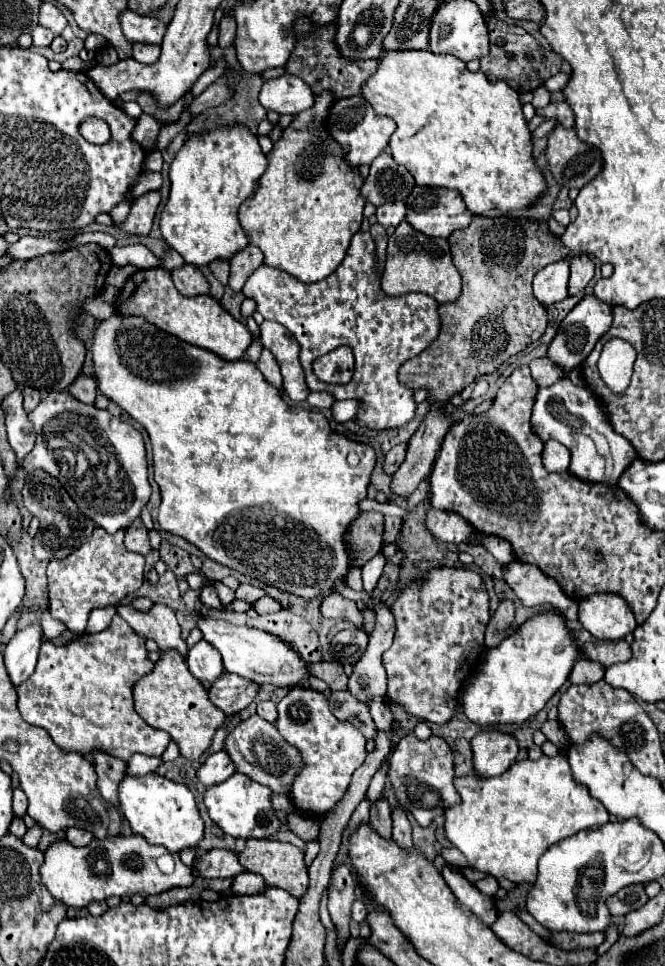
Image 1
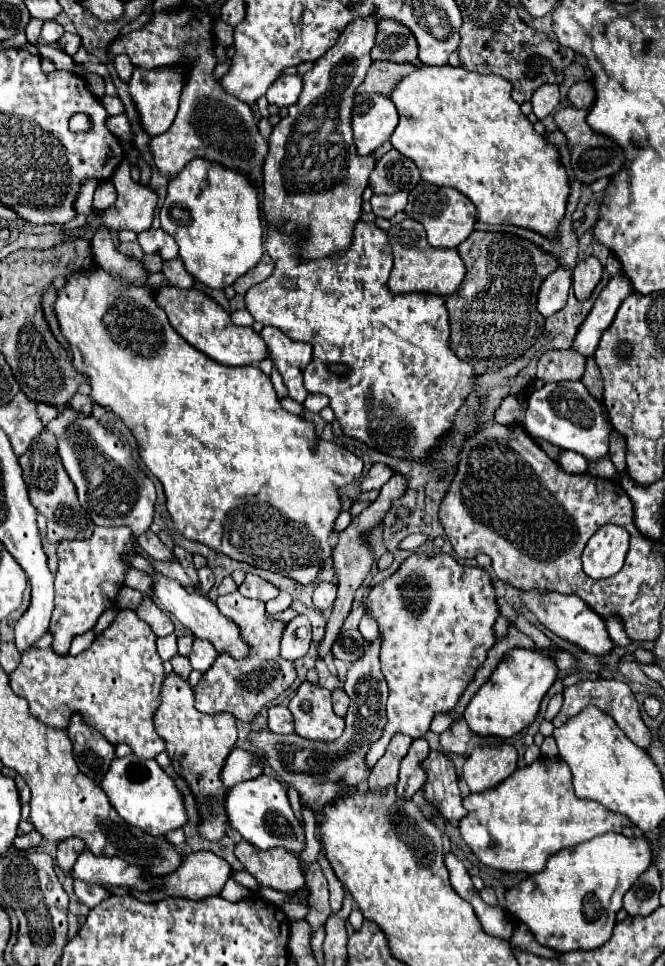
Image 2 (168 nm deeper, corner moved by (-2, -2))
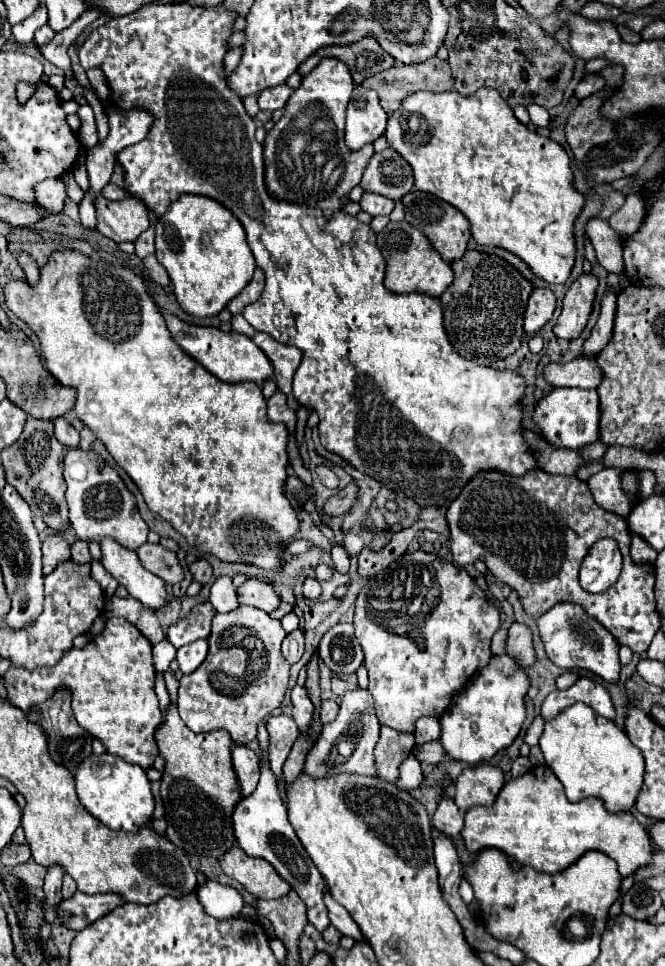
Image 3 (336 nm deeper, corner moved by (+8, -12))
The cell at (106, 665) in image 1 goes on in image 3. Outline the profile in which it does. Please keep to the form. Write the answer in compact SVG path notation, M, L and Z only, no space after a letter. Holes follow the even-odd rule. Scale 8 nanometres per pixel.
M112 617L106 621L106 627L96 639L92 639L84 649L66 651L64 659L54 667L36 667L34 671L22 667L10 667L4 675L4 685L8 691L8 701L22 709L24 713L30 707L44 703L60 689L72 693L72 711L80 727L84 727L92 737L100 739L108 753L120 755L128 763L138 763L142 769L152 767L158 757L158 747L154 743L154 729L162 723L162 711L154 693L154 665L152 665L152 645L150 641L126 619Z

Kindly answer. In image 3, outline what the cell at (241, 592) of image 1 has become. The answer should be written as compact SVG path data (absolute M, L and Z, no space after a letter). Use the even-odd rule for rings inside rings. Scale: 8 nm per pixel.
M252 577L252 579L246 579L246 583L242 587L238 587L238 603L258 607L258 609L270 613L272 609L278 607L280 597L270 583Z

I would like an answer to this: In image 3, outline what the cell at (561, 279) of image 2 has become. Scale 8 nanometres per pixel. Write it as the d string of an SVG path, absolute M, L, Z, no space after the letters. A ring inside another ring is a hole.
M534 289L528 305L526 305L526 313L524 313L524 331L528 335L534 335L540 327L544 327L556 309L556 297L550 289Z

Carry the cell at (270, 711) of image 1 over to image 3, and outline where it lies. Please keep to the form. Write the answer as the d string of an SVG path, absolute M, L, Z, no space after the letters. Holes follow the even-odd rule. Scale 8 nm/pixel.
M272 715L266 721L266 729L268 729L268 759L270 759L270 769L278 781L283 781L282 765L294 745L294 741L298 739L298 727L294 723L292 717L288 715Z

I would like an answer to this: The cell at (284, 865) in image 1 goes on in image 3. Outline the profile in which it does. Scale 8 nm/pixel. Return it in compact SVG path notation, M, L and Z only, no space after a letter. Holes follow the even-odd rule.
M232 847L220 859L222 871L242 883L258 899L280 899L288 895L290 885L264 859L248 857L240 847Z

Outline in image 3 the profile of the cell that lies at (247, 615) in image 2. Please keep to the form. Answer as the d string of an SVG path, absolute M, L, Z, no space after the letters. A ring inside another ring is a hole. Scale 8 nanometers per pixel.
M240 605L238 609L232 609L228 613L216 613L212 619L212 633L208 637L210 651L202 667L194 671L192 675L182 675L180 689L178 689L178 711L180 719L194 731L214 731L214 729L226 729L234 743L246 745L256 737L258 723L266 719L274 709L280 707L284 693L288 689L288 671L290 665L280 653L280 643L284 641L286 631L282 629L280 621L270 619L268 613L256 607Z

